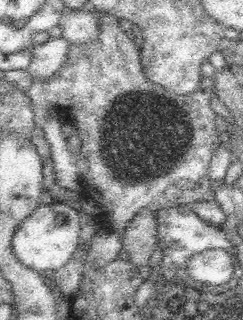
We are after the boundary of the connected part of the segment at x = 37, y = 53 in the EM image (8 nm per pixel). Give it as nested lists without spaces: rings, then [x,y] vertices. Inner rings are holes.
[[[60,36],[49,38],[43,44],[35,45],[27,72],[41,81],[51,79],[65,63],[69,44],[65,38]]]

